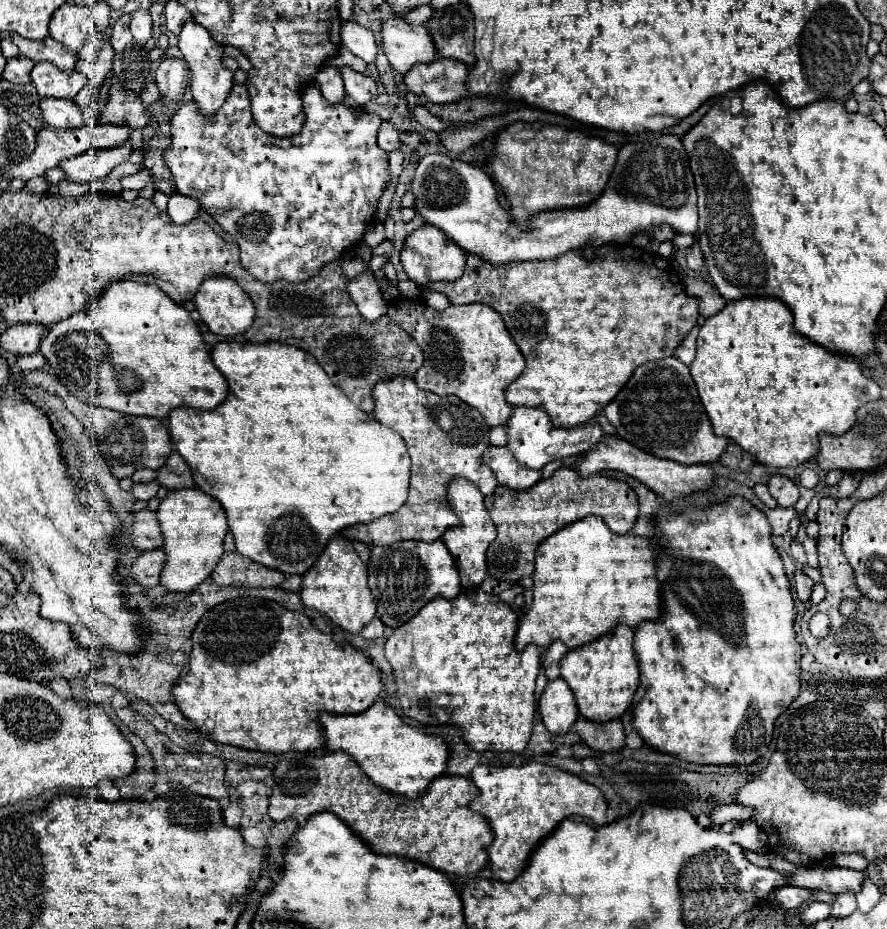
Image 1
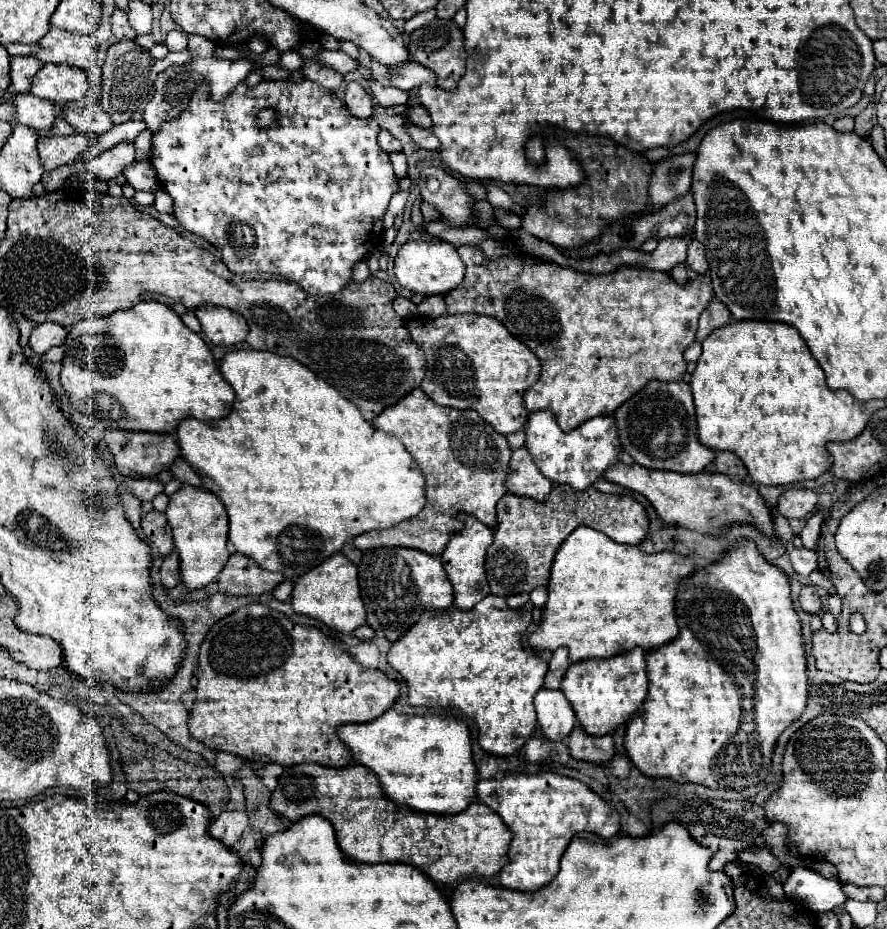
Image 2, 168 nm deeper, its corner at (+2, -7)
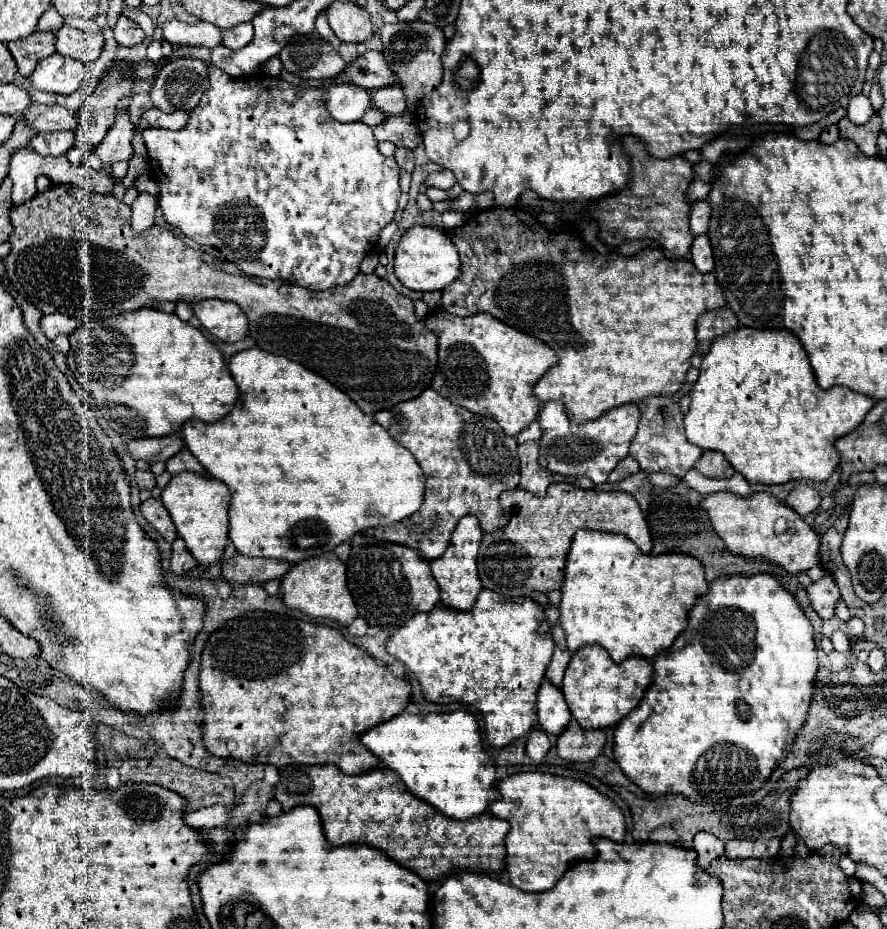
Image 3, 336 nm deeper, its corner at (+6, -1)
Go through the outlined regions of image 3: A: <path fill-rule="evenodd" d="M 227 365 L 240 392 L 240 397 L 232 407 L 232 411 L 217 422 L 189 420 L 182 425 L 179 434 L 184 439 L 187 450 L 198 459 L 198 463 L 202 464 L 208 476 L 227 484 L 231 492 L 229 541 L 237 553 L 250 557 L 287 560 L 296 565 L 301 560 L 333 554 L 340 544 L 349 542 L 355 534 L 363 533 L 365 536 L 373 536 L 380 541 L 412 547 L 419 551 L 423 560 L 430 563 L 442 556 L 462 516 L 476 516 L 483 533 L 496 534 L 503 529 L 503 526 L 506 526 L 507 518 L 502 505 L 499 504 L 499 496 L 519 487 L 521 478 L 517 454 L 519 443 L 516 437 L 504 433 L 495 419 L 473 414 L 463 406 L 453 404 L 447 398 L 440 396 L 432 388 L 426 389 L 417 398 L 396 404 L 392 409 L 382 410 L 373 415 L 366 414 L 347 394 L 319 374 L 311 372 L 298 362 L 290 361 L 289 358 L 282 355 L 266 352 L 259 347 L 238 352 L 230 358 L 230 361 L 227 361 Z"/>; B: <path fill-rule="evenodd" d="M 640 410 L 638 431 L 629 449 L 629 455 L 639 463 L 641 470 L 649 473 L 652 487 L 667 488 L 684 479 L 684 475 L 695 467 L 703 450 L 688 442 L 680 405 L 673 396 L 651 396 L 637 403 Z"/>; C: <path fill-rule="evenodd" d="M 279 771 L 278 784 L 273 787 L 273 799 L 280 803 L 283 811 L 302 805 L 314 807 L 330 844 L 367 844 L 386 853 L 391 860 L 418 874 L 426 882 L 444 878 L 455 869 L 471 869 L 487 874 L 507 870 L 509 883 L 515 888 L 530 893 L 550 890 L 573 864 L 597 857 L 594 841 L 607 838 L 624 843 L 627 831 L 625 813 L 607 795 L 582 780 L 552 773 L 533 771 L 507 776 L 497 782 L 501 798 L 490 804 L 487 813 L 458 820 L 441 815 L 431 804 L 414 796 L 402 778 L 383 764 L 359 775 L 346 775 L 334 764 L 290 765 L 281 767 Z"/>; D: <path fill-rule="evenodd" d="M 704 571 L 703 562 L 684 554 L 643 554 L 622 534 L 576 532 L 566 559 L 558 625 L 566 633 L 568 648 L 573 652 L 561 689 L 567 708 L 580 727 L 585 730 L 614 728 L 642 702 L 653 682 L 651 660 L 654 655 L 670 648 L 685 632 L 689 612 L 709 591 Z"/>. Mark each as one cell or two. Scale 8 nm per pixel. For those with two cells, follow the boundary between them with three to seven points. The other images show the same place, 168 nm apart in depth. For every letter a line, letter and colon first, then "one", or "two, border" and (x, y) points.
A: two, border (373, 415), (412, 454), (423, 473), (424, 494), (419, 507), (408, 517), (362, 532)
B: two, border (649, 473), (664, 472), (671, 474), (679, 480)
C: two, border (488, 811), (497, 817), (505, 819), (509, 824), (503, 844), (505, 869)
D: two, border (573, 653), (583, 645), (599, 644), (616, 662), (631, 655), (640, 655), (650, 661)

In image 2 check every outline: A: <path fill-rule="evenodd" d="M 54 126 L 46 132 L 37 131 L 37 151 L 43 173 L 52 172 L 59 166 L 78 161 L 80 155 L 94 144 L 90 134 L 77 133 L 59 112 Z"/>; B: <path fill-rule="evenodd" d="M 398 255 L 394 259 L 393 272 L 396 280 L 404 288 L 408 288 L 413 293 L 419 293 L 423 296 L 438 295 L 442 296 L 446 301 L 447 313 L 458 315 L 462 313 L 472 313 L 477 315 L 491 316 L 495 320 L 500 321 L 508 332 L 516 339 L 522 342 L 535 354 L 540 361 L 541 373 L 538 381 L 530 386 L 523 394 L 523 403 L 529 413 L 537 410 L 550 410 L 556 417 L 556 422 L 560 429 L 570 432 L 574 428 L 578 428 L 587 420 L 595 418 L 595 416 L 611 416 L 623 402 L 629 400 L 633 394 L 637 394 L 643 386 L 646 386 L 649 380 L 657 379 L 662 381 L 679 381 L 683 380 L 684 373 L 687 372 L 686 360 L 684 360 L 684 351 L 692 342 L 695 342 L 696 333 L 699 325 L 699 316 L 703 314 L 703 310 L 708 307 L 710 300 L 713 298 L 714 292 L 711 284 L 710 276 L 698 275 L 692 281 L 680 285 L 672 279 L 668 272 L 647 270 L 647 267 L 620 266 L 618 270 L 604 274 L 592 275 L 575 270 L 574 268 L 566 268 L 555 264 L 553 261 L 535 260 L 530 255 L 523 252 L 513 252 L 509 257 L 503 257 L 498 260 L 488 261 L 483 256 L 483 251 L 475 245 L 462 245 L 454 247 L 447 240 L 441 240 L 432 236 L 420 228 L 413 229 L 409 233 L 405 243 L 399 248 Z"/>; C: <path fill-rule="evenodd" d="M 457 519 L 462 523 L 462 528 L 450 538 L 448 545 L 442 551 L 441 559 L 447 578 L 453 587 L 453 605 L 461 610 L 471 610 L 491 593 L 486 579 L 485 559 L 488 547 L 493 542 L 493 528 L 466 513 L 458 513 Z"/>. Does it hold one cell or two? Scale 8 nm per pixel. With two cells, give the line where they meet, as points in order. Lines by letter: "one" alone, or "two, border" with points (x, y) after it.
A: two, border (76, 133), (57, 135), (39, 137)
B: two, border (457, 247), (458, 256), (464, 266), (464, 274), (461, 282), (442, 296)
C: one

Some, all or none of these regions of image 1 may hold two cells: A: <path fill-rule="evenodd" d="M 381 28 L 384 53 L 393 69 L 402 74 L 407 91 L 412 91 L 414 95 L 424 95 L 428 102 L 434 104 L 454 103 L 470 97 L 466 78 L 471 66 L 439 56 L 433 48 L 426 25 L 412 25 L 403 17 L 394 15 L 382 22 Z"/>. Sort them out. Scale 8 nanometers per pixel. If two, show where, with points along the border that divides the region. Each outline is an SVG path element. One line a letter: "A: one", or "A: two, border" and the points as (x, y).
A: two, border (437, 55), (428, 62), (418, 62), (403, 76)

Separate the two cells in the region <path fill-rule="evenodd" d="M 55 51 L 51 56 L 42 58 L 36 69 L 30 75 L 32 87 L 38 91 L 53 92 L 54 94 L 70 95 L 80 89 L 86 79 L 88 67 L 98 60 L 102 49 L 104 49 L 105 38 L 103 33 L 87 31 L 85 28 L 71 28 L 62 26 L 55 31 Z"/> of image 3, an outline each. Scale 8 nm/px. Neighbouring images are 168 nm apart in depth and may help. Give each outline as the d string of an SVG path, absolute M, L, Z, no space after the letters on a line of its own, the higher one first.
M64 25L55 31L55 36L55 51L58 54L78 59L87 67L98 60L105 45L103 33L96 34L85 28L79 30Z
M54 52L38 62L29 80L38 91L70 95L82 87L87 72L82 61Z

